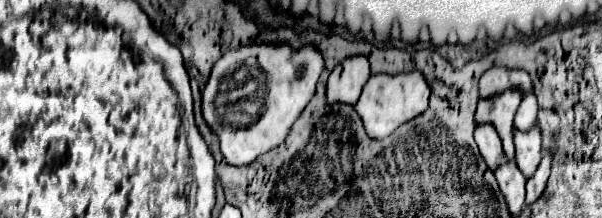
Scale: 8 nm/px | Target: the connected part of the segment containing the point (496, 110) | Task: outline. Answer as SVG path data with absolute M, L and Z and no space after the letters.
M507 89L505 93L491 97L487 101L477 103L477 111L475 111L475 125L485 125L491 123L495 127L495 131L499 133L501 141L503 141L503 149L507 153L507 161L513 161L513 117L515 111L521 103L523 95L517 93L517 89Z

